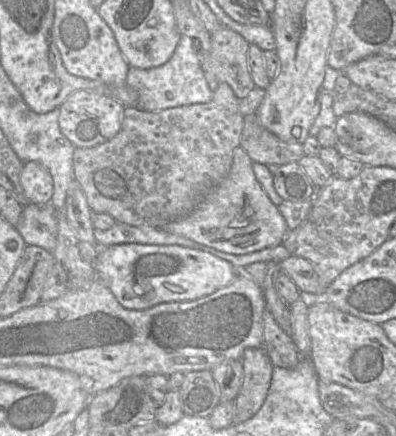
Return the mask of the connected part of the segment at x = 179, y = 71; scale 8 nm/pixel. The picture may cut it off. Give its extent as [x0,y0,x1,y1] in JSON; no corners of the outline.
[126,35,214,112]

